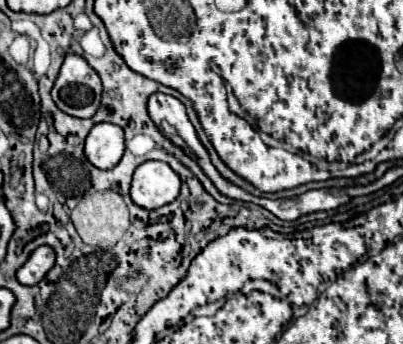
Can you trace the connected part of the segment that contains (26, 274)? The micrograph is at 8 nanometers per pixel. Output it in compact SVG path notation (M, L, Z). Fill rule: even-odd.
M39 246L29 260L17 270L17 280L25 286L39 284L55 264L55 250L51 246Z

